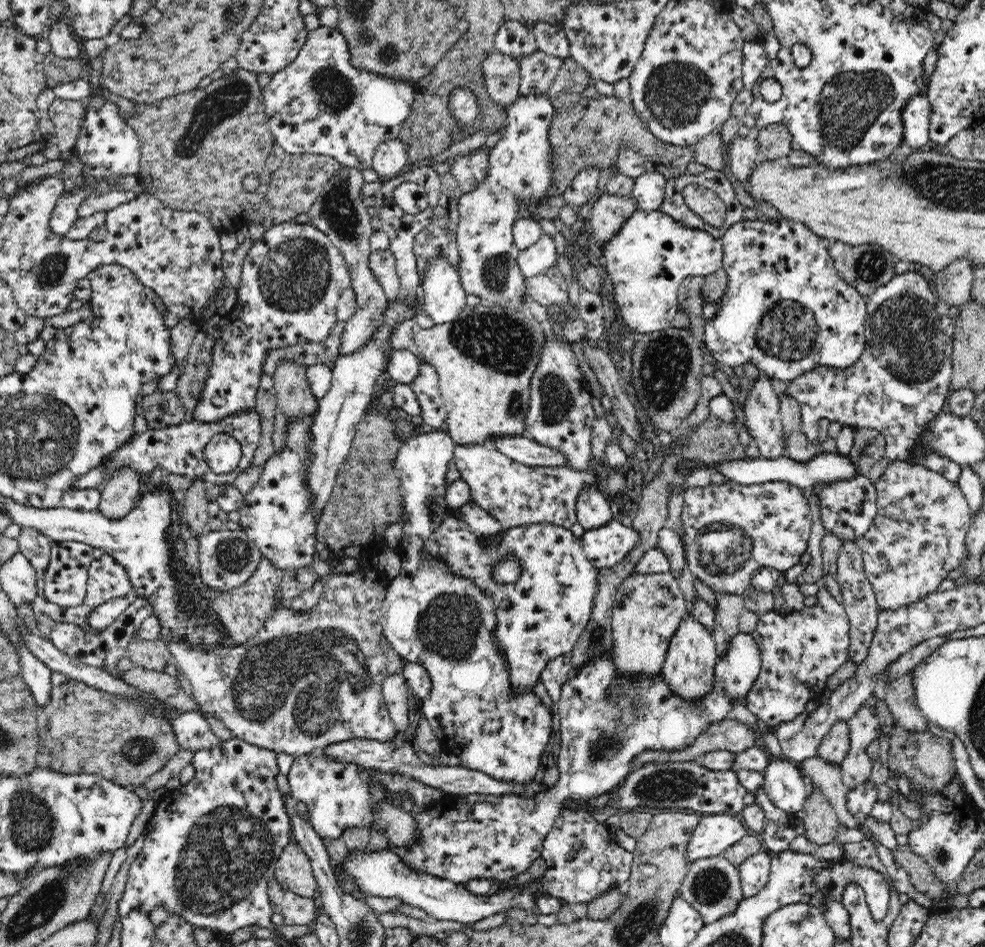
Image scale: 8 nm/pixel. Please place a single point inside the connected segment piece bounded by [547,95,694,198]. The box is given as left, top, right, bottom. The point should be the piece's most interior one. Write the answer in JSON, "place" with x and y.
{"place":[592,132]}

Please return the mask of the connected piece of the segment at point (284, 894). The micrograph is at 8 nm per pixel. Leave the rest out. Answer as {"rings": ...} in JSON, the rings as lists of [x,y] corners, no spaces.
{"rings":[[[272,879],[267,887],[267,896],[271,908],[284,917],[284,924],[288,926],[311,926],[319,911],[314,900],[301,898],[298,894],[284,889],[276,879]]]}

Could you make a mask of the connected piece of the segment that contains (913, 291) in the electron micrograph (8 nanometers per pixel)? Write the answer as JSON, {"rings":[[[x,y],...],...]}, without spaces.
{"rings":[[[912,267],[912,270],[895,274],[888,284],[879,286],[876,292],[866,299],[866,304],[866,347],[856,362],[845,369],[820,365],[787,384],[787,394],[797,400],[801,409],[802,433],[813,446],[816,446],[816,429],[821,418],[828,418],[831,422],[838,422],[854,430],[875,429],[882,434],[885,441],[885,456],[891,461],[910,461],[942,474],[948,481],[957,482],[962,466],[921,444],[928,438],[930,422],[934,422],[943,413],[946,399],[952,392],[955,319],[950,317],[949,308],[946,308],[947,303],[934,293],[932,283],[926,281]]]}

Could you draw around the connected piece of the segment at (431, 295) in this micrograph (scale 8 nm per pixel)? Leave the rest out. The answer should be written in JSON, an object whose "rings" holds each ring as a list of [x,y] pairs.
{"rings":[[[442,257],[434,259],[421,282],[422,310],[435,324],[444,324],[460,314],[467,305],[467,292],[460,282],[459,272]]]}

